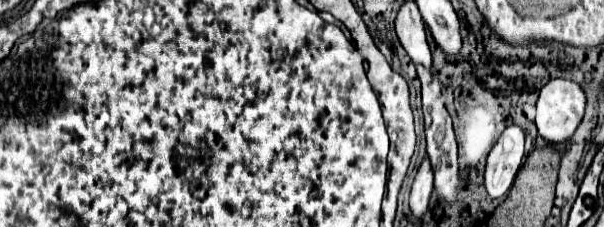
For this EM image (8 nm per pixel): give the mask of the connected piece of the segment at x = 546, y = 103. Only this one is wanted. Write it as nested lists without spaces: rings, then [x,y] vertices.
[[[549,80],[537,100],[537,130],[551,144],[561,144],[571,138],[585,112],[585,94],[571,80]]]

